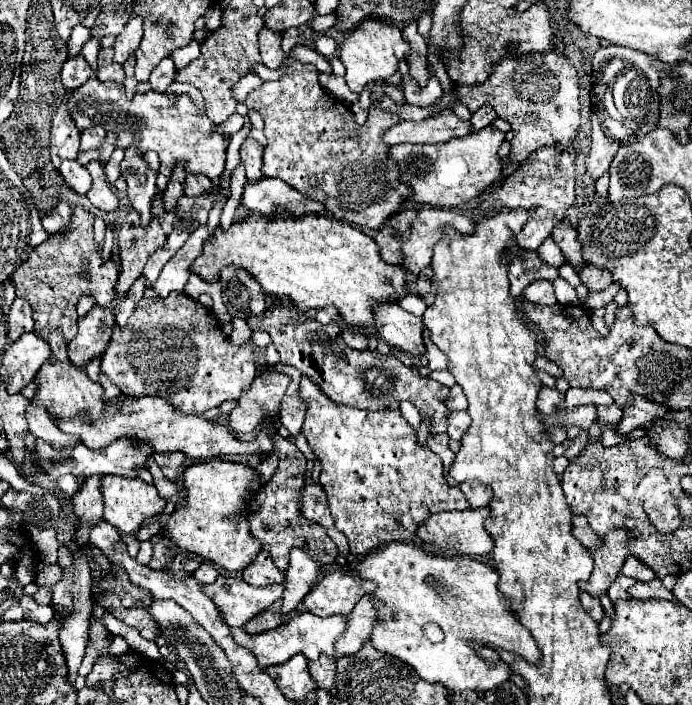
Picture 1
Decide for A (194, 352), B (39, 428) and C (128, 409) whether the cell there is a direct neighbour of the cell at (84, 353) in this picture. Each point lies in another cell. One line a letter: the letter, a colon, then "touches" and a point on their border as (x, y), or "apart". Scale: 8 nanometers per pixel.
A: touches (108, 343)
B: touches (69, 358)
C: apart

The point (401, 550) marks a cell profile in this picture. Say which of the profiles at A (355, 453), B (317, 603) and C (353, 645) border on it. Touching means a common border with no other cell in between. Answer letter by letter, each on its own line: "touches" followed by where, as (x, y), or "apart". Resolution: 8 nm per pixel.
A: touches (384, 545)
B: touches (361, 578)
C: touches (375, 616)

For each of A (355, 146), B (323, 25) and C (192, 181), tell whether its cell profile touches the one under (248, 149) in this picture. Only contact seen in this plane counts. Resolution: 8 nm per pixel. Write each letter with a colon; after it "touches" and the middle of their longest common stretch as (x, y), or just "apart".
A: touches (262, 162)
B: apart
C: apart

